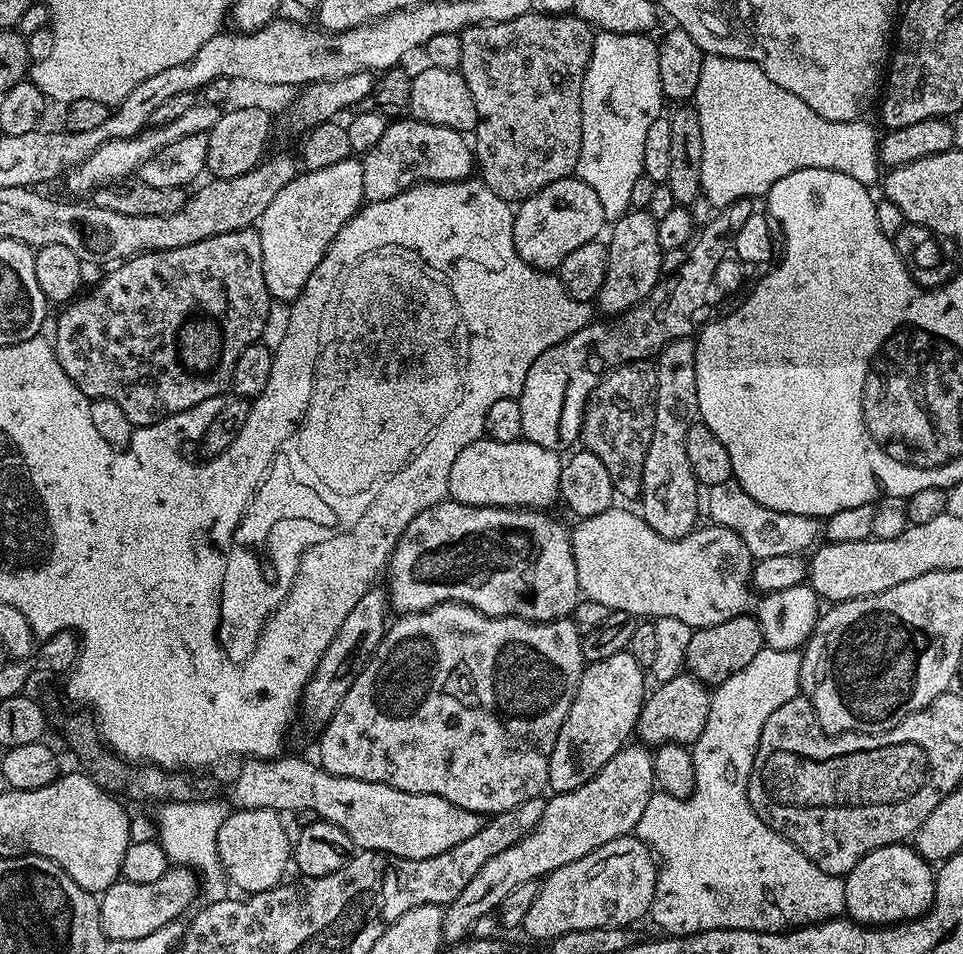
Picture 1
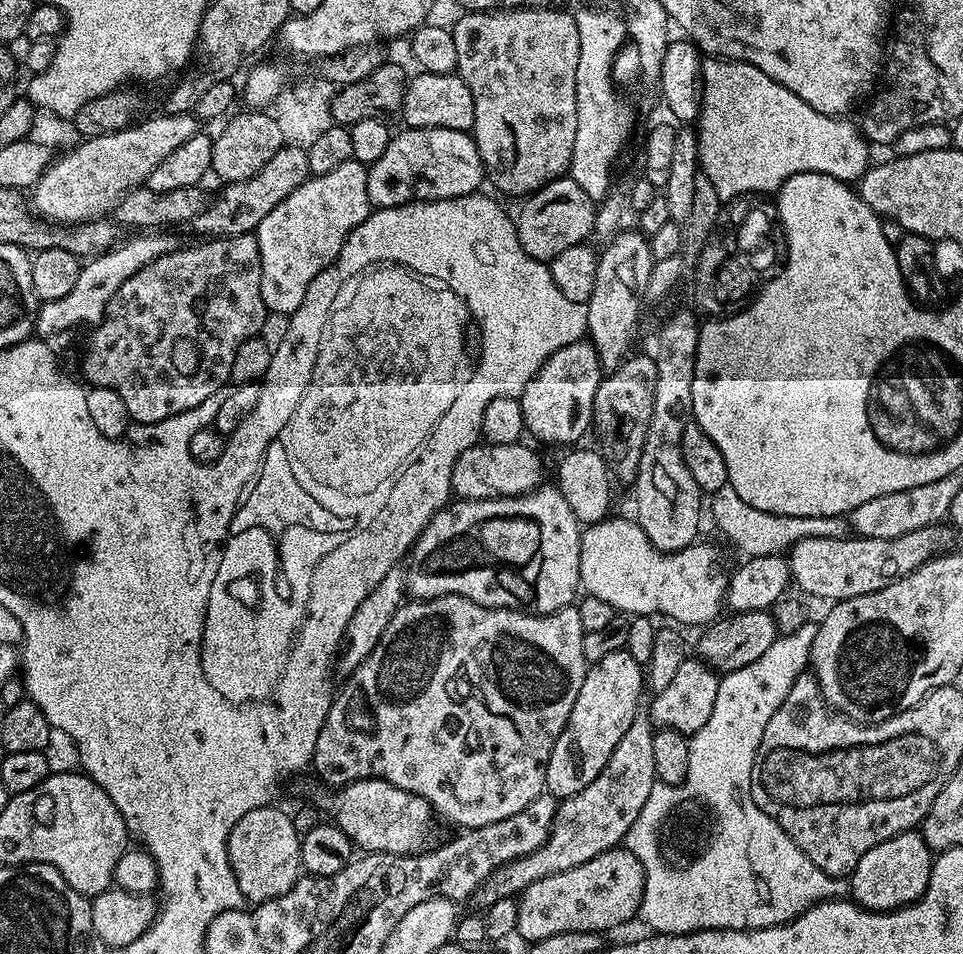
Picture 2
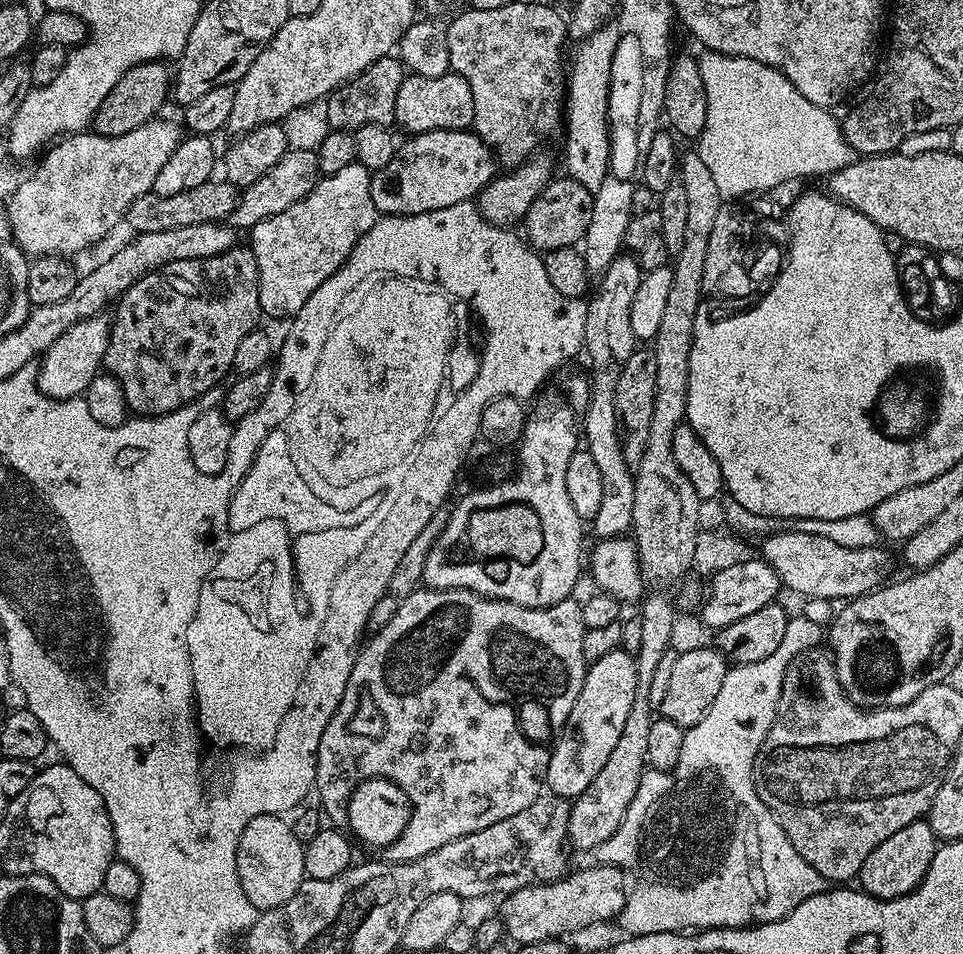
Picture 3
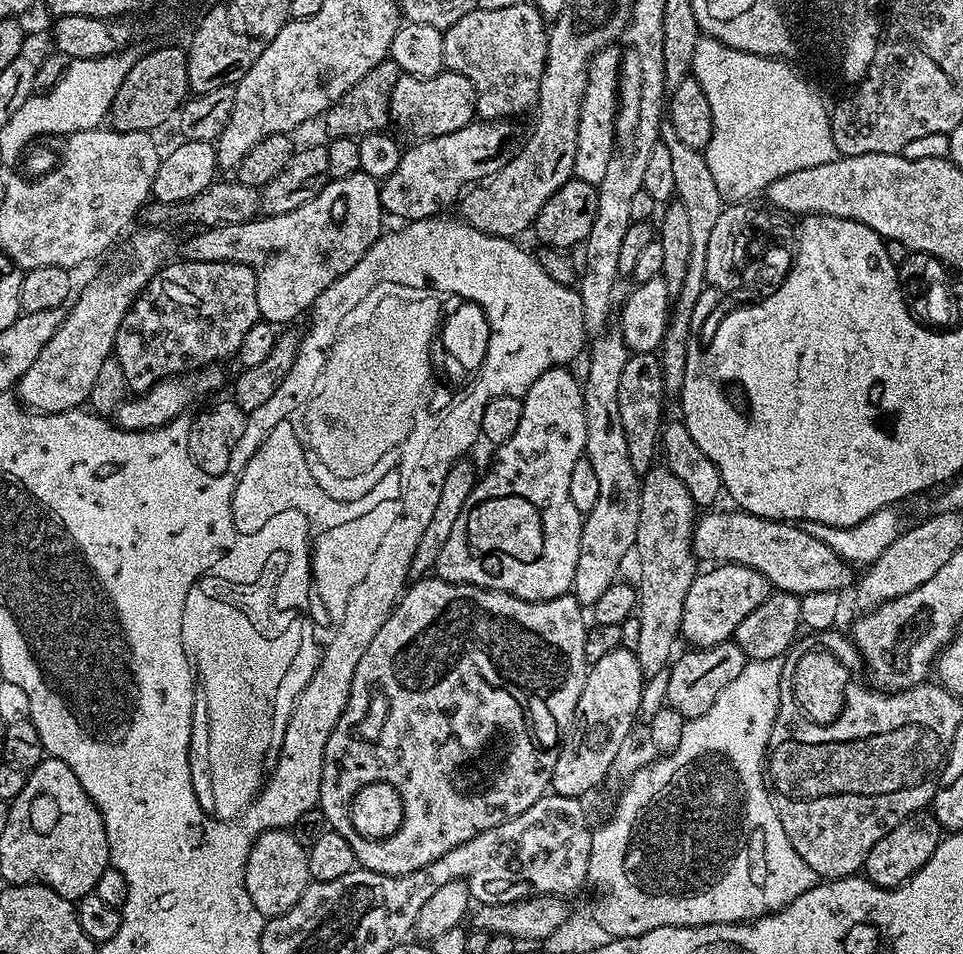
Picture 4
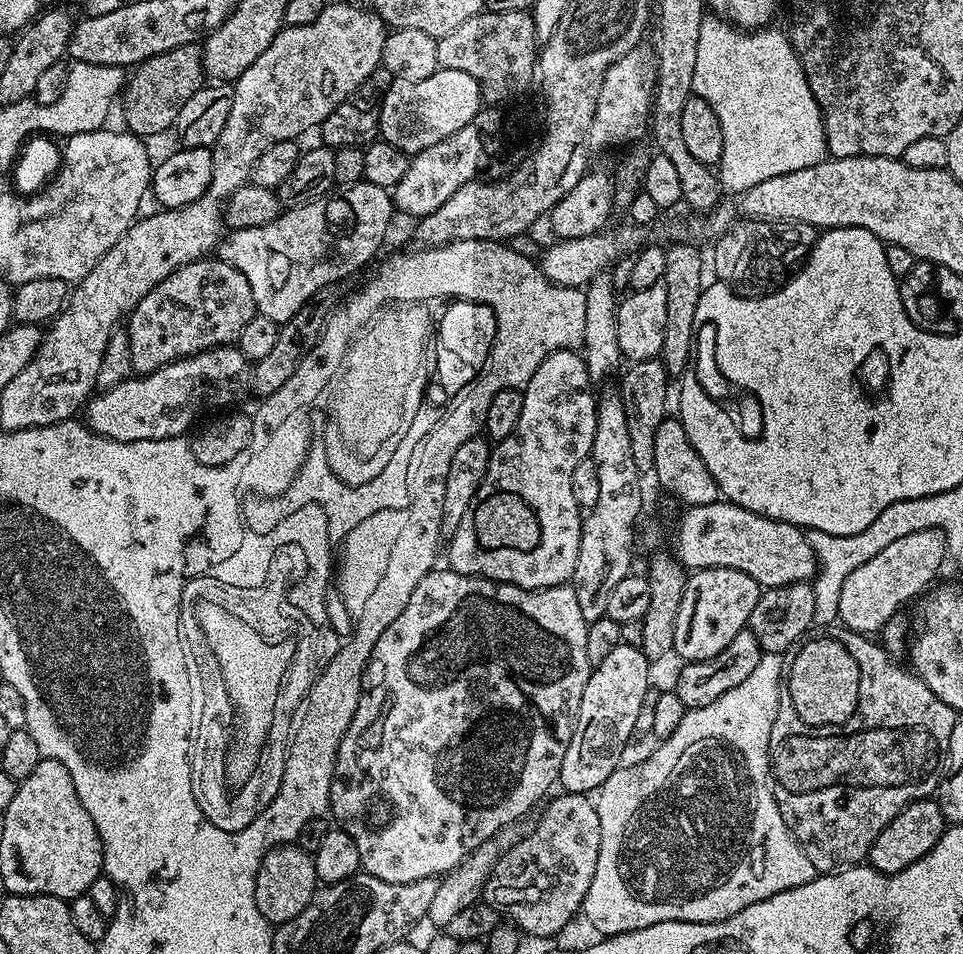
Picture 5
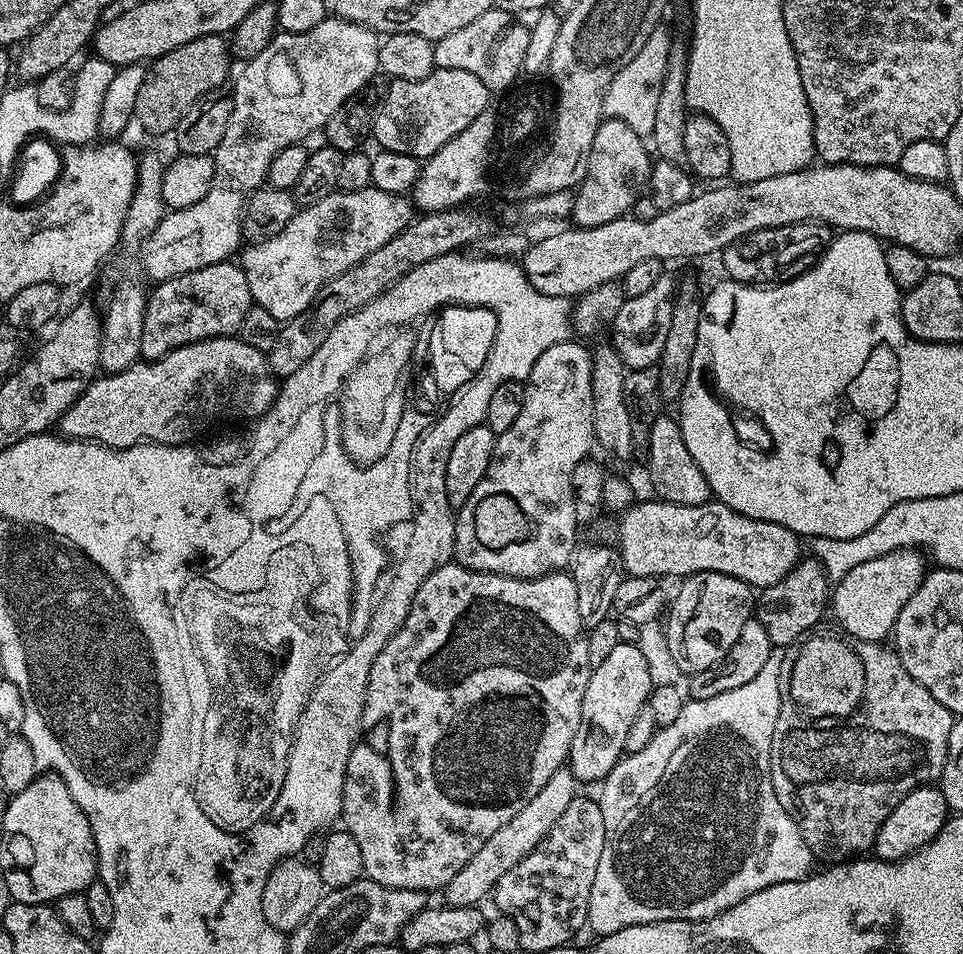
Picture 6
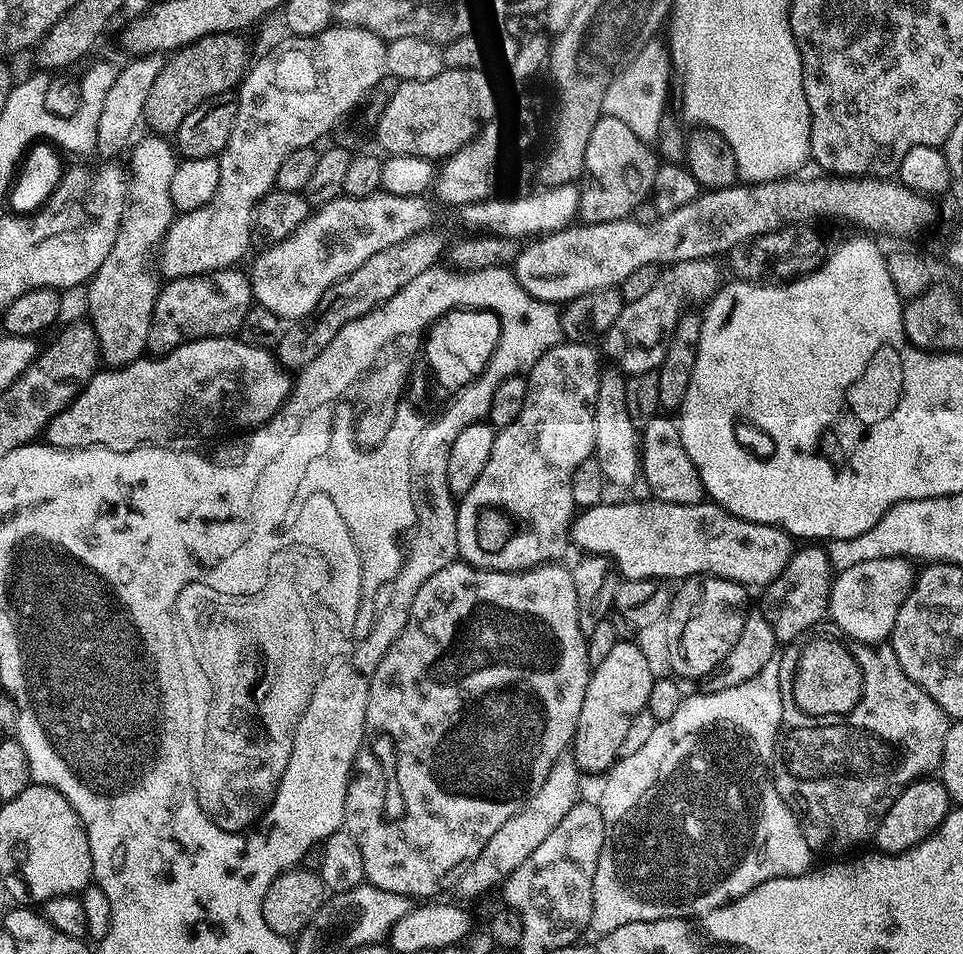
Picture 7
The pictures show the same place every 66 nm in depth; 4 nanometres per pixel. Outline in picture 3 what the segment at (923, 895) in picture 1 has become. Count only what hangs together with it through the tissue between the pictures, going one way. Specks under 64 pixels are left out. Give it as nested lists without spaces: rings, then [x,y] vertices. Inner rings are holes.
[[[921,818],[910,822],[910,826],[902,826],[902,830],[890,834],[882,846],[874,846],[874,850],[870,850],[866,862],[862,862],[860,867],[859,887],[874,898],[883,900],[910,894],[922,882],[926,870],[930,870],[930,862],[934,862],[937,847],[936,835],[927,819]]]

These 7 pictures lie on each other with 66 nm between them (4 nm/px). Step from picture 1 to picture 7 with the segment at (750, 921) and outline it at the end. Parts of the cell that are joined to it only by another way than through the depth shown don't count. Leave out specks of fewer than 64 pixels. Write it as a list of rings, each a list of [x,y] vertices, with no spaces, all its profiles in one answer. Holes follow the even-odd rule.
[[[779,659],[766,662],[750,682],[742,682],[742,686],[730,686],[730,690],[710,692],[701,690],[697,696],[685,695],[684,700],[670,714],[670,718],[659,721],[654,732],[630,758],[617,759],[603,777],[604,789],[600,792],[598,803],[602,822],[604,823],[604,845],[598,858],[598,870],[594,874],[594,906],[592,907],[591,931],[597,937],[618,930],[618,926],[626,926],[630,922],[650,922],[651,920],[687,920],[704,916],[710,910],[720,908],[731,900],[742,898],[754,886],[762,886],[762,882],[787,876],[801,876],[814,864],[814,853],[806,846],[806,838],[800,829],[800,822],[795,812],[789,808],[776,789],[776,780],[772,776],[772,763],[776,759],[778,741],[780,739],[780,723],[782,722],[782,694],[778,682]]]

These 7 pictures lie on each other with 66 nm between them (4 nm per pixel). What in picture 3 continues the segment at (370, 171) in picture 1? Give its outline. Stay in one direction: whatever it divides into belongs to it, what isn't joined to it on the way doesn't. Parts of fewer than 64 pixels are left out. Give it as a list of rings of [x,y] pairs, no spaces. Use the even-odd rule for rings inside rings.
[[[434,130],[433,132],[418,132],[407,137],[408,141],[401,143],[397,147],[396,152],[390,158],[390,162],[386,162],[386,166],[382,166],[382,170],[372,173],[372,181],[370,182],[370,198],[374,198],[374,206],[377,213],[385,216],[413,216],[414,214],[422,214],[430,210],[442,210],[446,206],[454,206],[463,200],[472,200],[477,197],[480,190],[491,181],[496,174],[496,160],[493,153],[480,136],[470,130],[461,130],[459,132],[451,132],[450,130]]]

